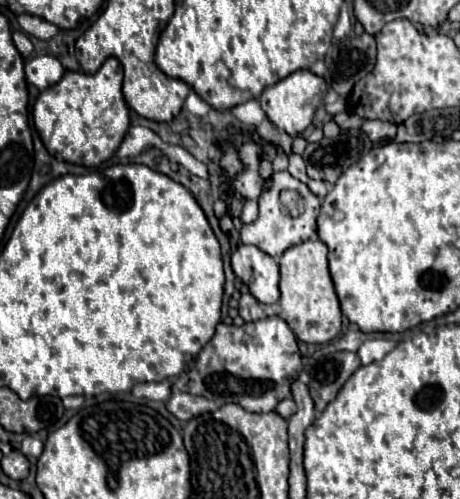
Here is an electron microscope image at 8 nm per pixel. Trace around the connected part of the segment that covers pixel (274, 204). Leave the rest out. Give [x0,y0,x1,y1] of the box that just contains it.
[240,172,320,258]

